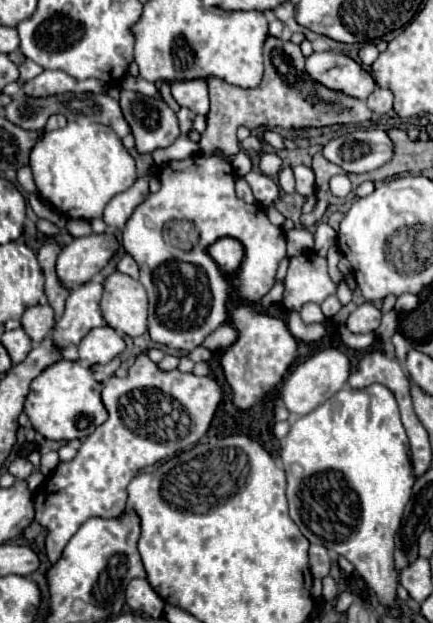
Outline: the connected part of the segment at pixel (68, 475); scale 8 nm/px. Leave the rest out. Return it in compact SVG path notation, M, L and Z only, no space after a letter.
M147 354L137 356L127 376L111 376L103 388L103 404L109 412L109 420L103 422L77 450L71 462L59 462L51 476L35 490L35 522L47 530L45 554L49 562L57 562L69 538L81 528L89 518L117 518L125 510L125 488L143 470L159 462L161 458L175 456L175 452L195 446L207 432L215 410L221 402L221 384L213 376L195 376L193 372L181 370L161 370Z

